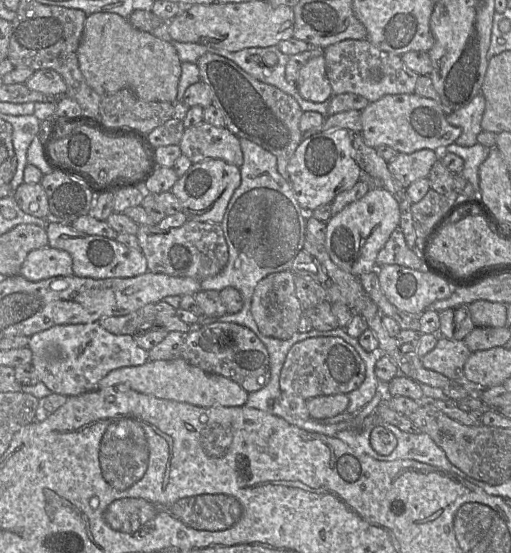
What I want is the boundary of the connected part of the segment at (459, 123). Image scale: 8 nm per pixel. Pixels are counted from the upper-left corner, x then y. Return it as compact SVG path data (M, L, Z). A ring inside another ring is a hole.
M482 93L475 96L465 107L444 115L446 121L455 127L460 127L462 133L455 143L463 147L477 144L477 136L482 132L481 120L485 111L486 101Z

